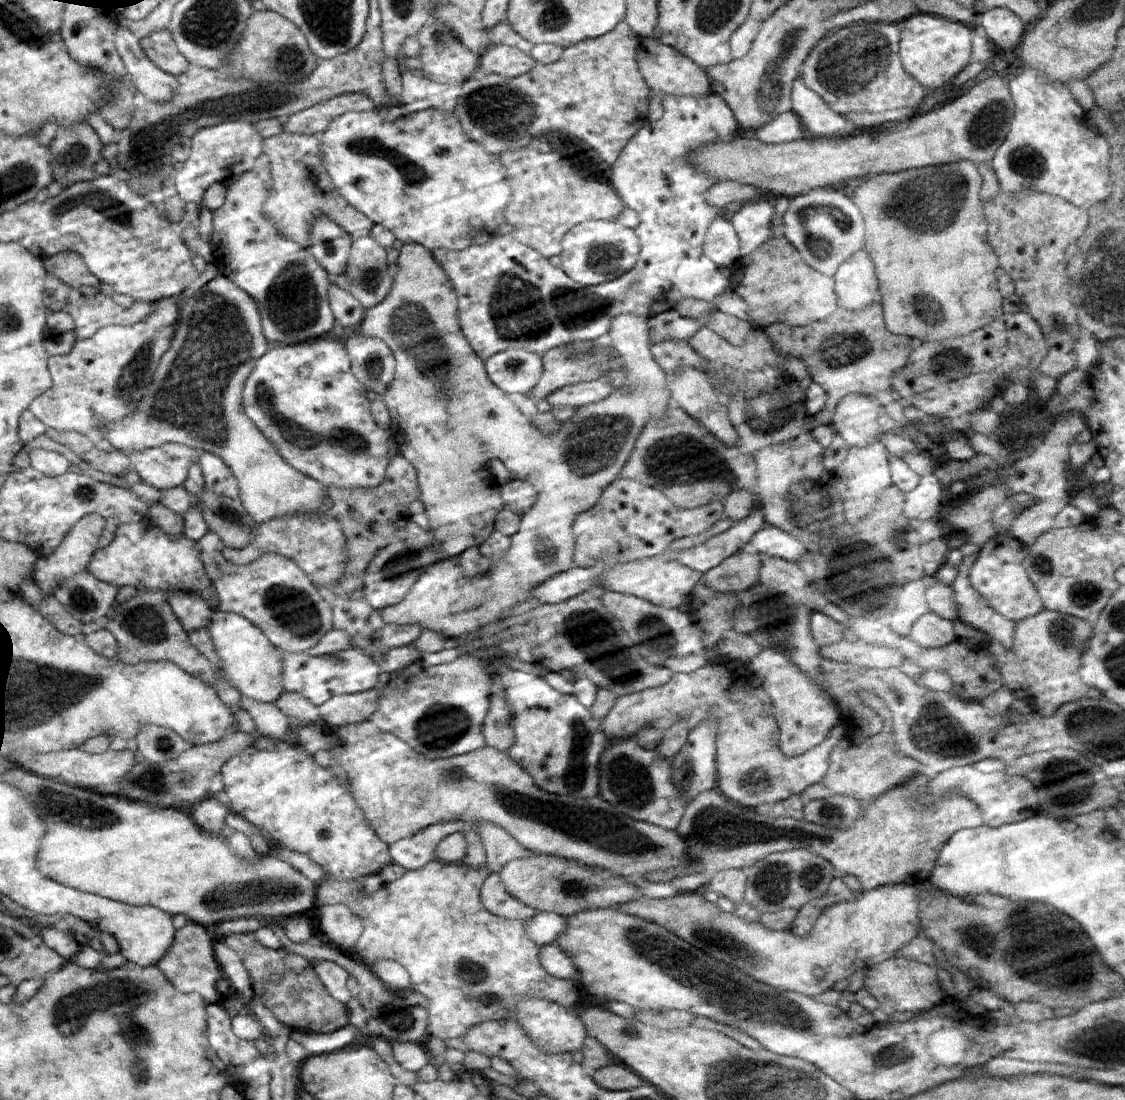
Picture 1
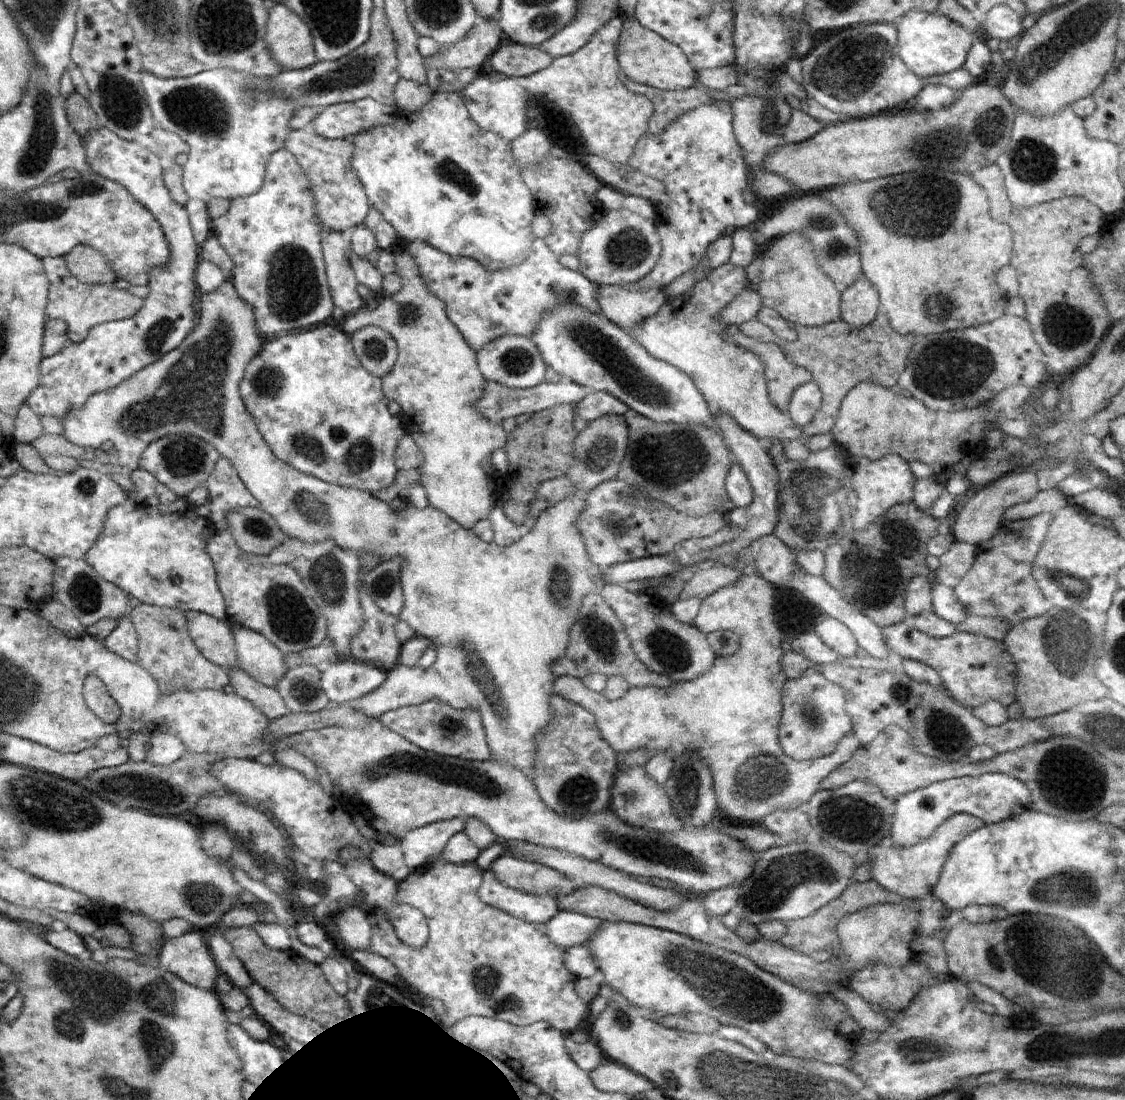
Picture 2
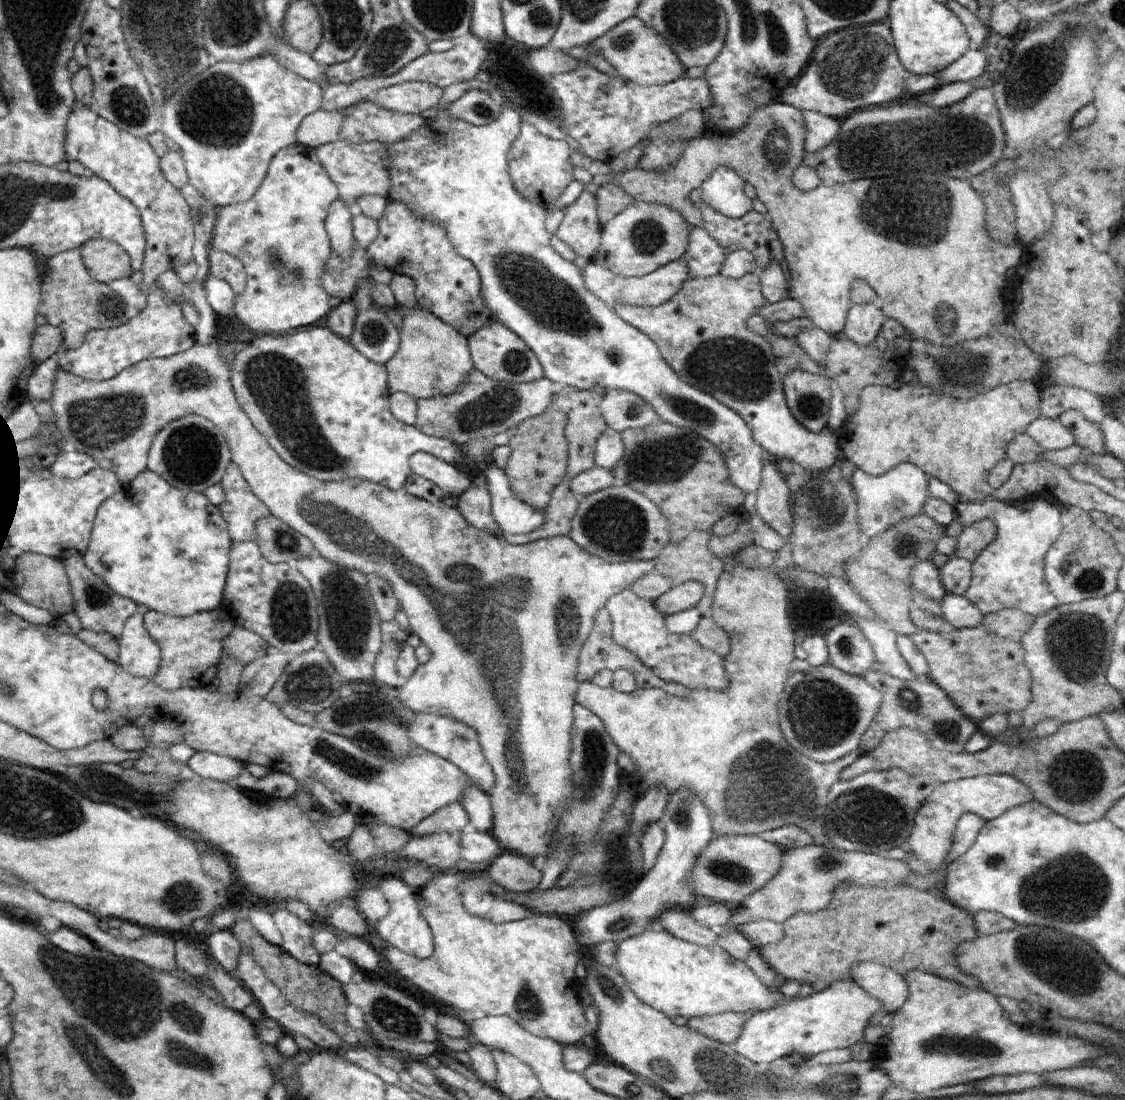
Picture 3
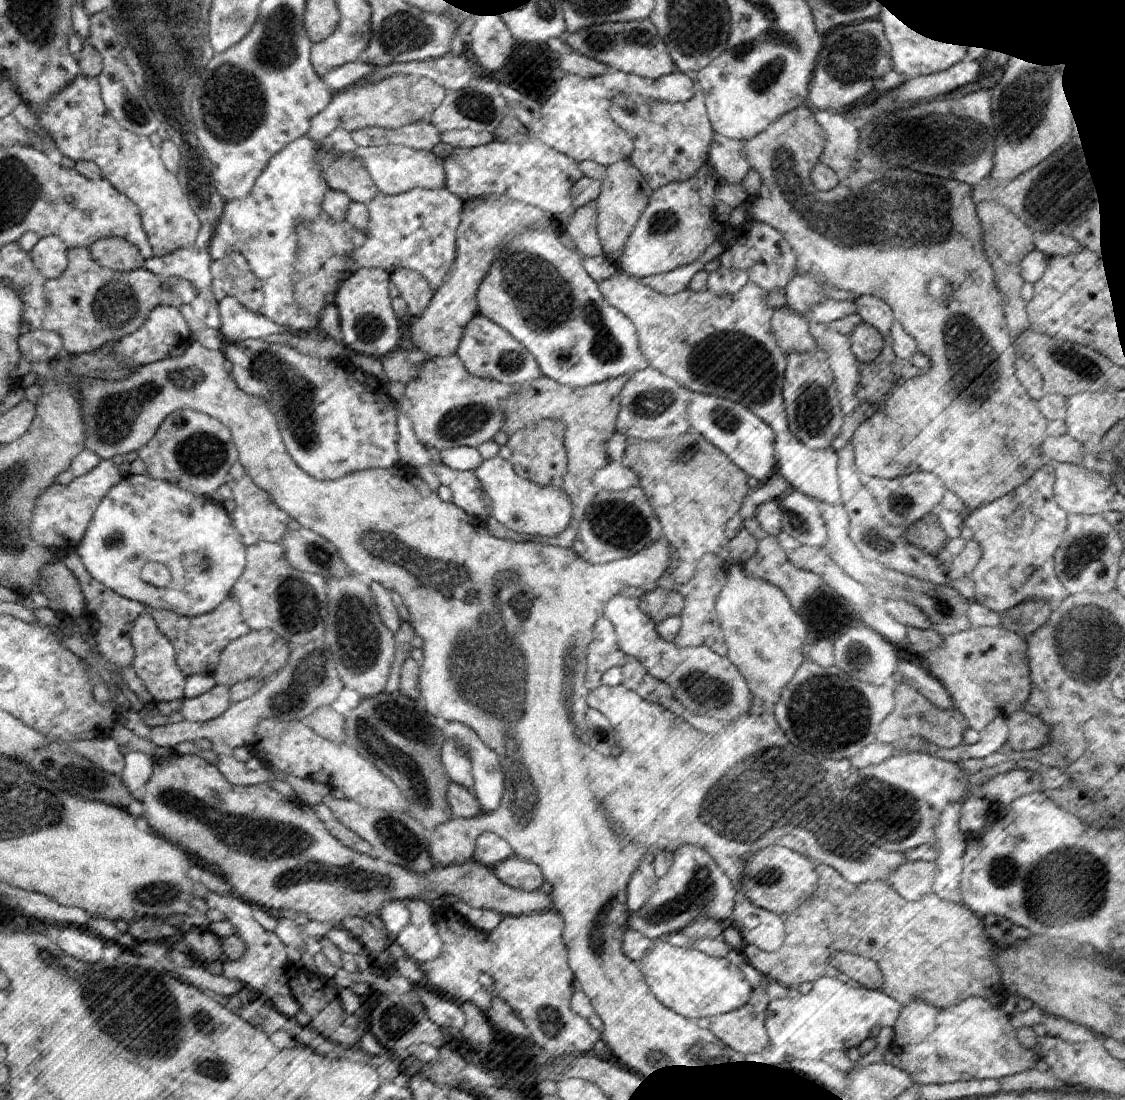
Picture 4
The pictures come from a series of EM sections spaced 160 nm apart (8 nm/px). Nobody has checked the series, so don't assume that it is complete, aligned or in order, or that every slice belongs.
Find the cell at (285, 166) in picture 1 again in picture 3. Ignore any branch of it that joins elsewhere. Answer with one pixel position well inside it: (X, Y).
(359, 169)

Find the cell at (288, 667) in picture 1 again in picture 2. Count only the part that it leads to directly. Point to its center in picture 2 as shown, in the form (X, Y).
(343, 682)

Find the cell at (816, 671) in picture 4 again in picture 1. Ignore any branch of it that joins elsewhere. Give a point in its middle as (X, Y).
(807, 716)

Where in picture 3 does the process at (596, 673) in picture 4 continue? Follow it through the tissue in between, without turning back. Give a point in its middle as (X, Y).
(601, 651)

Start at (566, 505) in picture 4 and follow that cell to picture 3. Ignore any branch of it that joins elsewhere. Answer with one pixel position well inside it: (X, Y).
(515, 517)

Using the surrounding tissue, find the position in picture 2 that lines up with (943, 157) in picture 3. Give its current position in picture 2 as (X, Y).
(943, 157)

